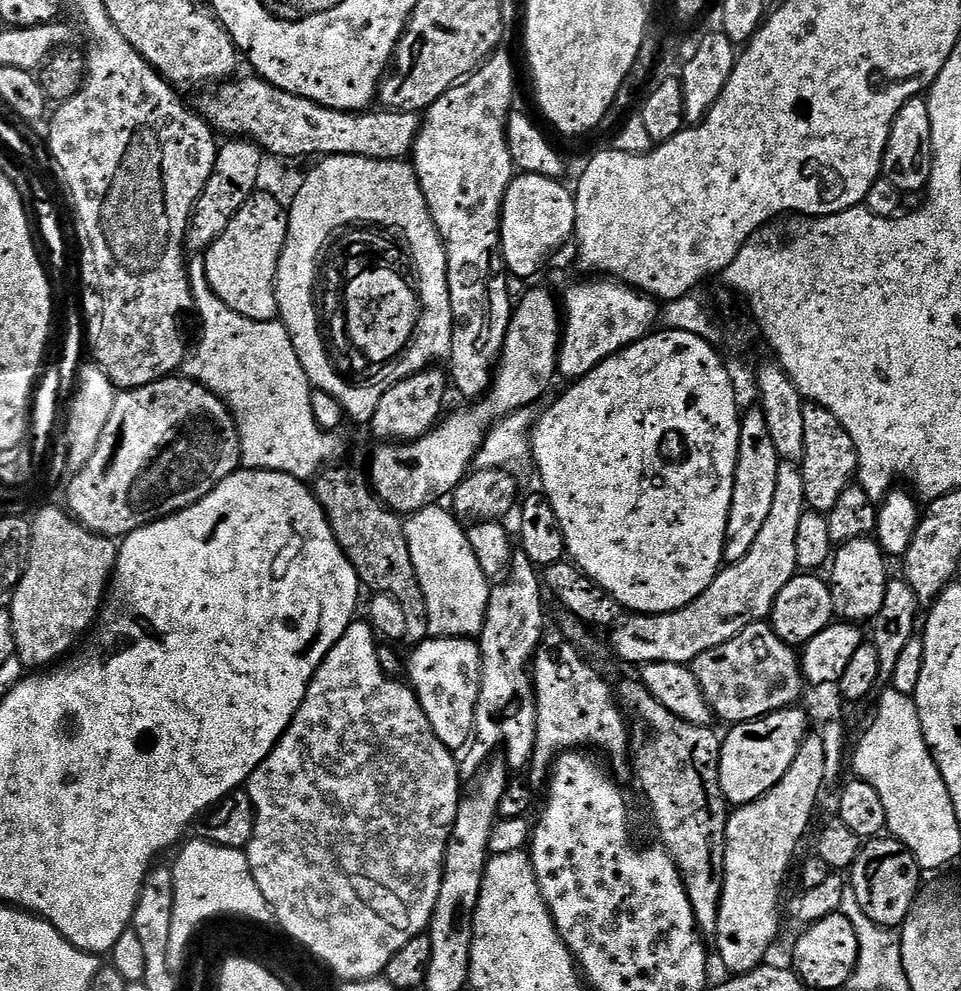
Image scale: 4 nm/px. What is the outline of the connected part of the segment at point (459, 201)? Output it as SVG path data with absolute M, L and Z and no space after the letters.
M497 50L471 76L446 90L438 102L426 109L420 135L410 154L448 258L448 301L452 303L453 323L450 380L455 391L457 388L470 402L483 397L491 388L508 333L509 317L506 312L504 316L504 300L496 293L500 284L496 275L502 272L504 262L500 250L500 216L504 213L504 196L514 179L512 155L508 149L508 117L513 111L512 99L515 96L516 68L504 50Z

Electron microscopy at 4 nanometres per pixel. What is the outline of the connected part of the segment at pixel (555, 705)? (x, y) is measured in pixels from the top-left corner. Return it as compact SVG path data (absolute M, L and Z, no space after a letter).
M564 642L561 648L552 648L549 652L539 651L534 658L534 683L536 685L536 709L538 726L536 727L536 750L530 761L531 771L547 773L554 761L569 750L592 750L601 748L612 756L620 756L628 748L628 724L624 721L625 709L617 693L608 685L608 680L595 668L579 648Z

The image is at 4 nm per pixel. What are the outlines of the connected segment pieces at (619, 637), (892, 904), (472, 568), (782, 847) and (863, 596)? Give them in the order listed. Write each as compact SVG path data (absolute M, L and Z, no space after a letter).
M781 463L778 490L774 490L774 506L770 518L762 526L762 534L750 546L750 554L738 562L721 567L710 586L694 602L673 612L646 616L632 614L611 629L612 648L628 664L643 666L652 663L691 665L702 654L730 642L751 624L767 621L772 607L782 594L786 582L797 575L798 522L806 510L804 473L795 463Z
M873 839L861 847L860 856L850 869L850 890L858 898L858 906L862 906L866 918L873 920L880 928L893 930L903 925L921 895L922 869L916 855L901 840L884 839Z
M433 506L411 513L404 520L404 533L428 607L429 633L433 637L479 637L488 610L490 581L474 558L465 525L447 507Z
M809 734L804 737L802 746L790 766L790 770L760 800L739 805L729 815L726 830L726 874L724 875L724 894L720 903L719 926L716 931L720 960L729 968L729 973L743 974L752 972L769 959L768 951L780 932L780 895L784 892L784 879L788 876L788 867L792 864L792 855L796 847L804 840L808 827L812 824L812 815L816 812L816 803L820 800L820 791L828 775L828 746L823 735Z
M866 536L839 545L835 549L834 559L830 564L830 584L836 603L835 615L841 621L875 621L876 615L882 610L882 598L886 598L886 586L890 579L887 562L889 563L884 549L875 539Z

